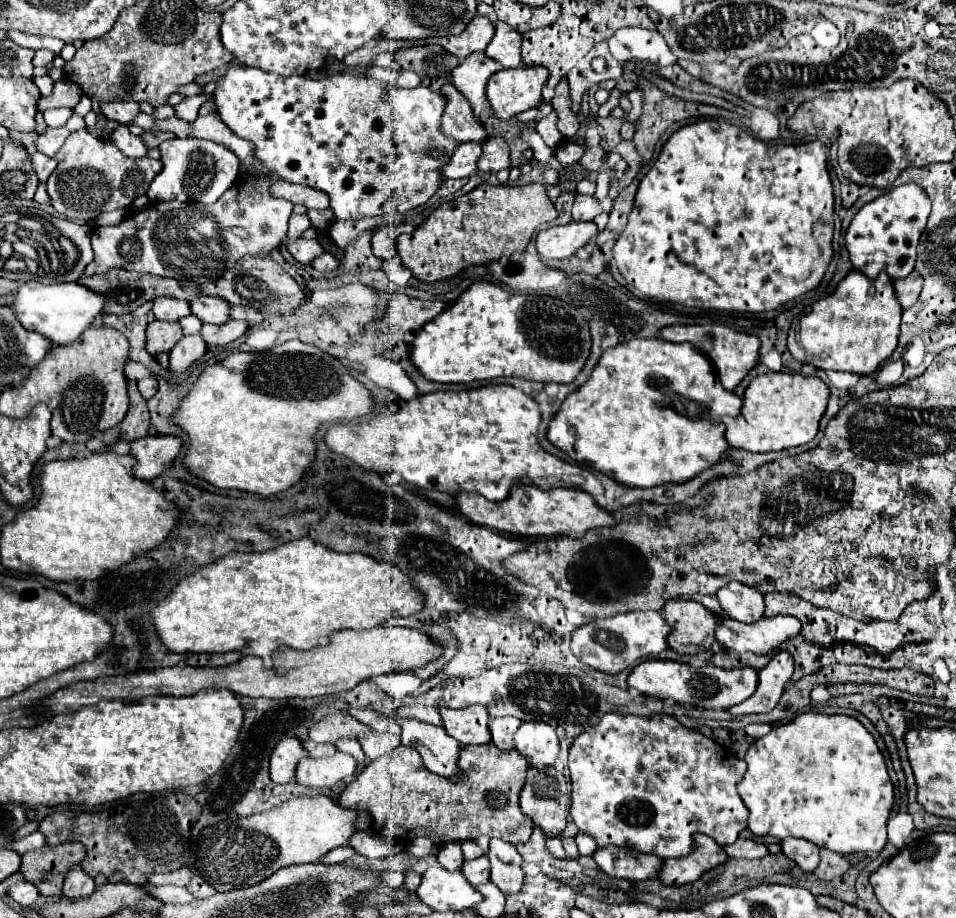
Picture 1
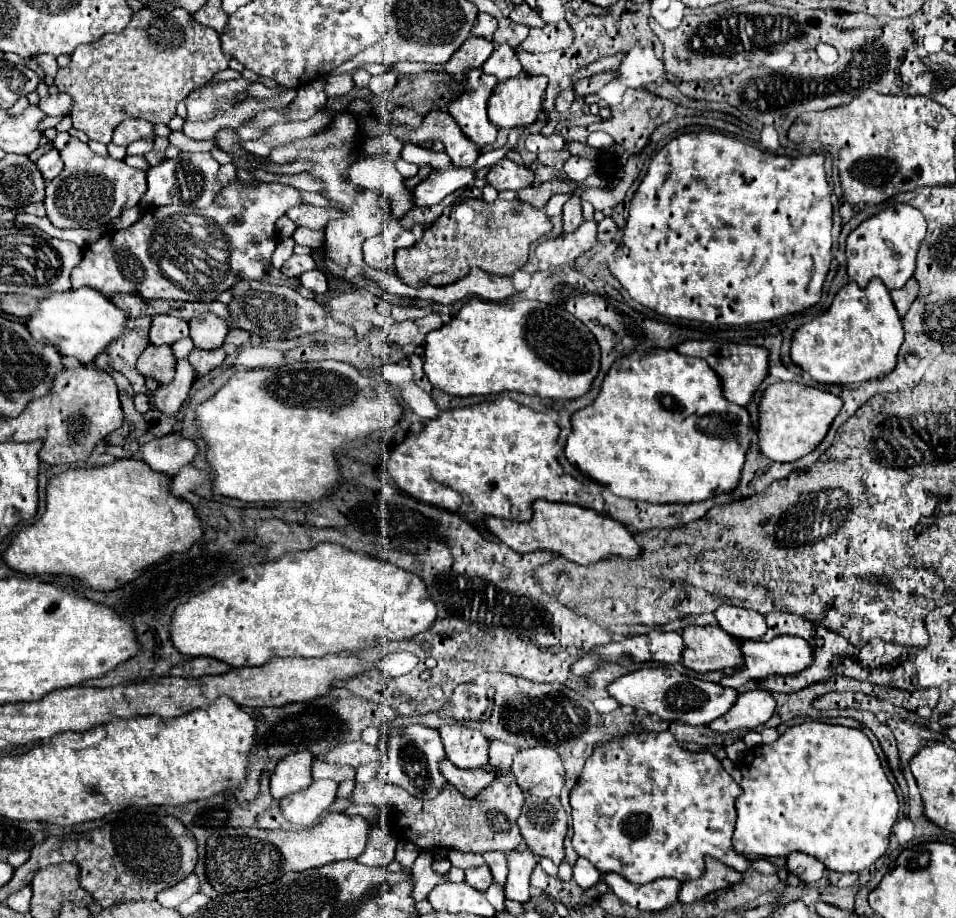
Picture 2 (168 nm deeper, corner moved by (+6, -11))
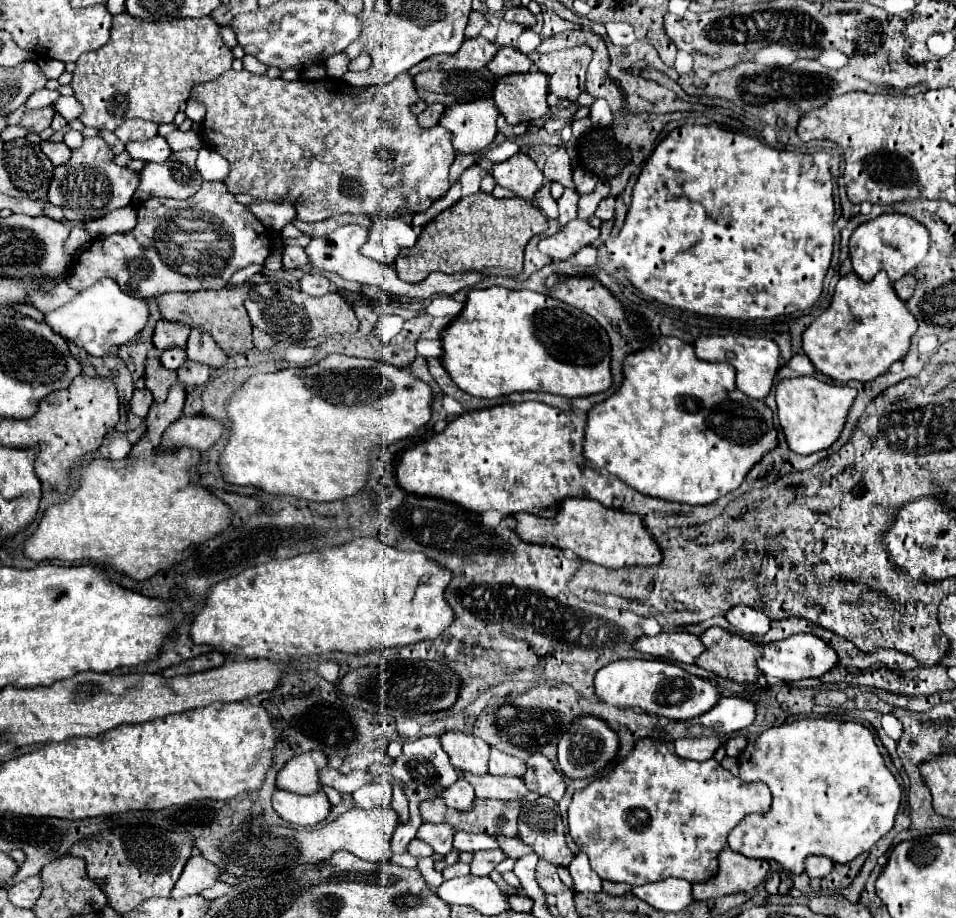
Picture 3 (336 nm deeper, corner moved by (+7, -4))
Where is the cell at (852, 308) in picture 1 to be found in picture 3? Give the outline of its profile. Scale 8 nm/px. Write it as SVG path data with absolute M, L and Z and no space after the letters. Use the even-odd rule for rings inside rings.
M884 271L876 273L868 283L856 273L848 273L838 281L830 307L806 329L802 349L826 377L840 383L866 383L884 375L892 363L904 359L916 329L914 315L900 301Z

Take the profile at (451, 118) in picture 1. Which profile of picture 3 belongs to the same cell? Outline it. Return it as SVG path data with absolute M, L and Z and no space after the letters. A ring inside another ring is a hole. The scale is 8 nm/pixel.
M458 153L458 155L456 155L456 161L454 161L452 167L450 167L450 181L456 183L456 181L460 179L460 175L462 175L468 167L472 167L472 165L474 165L474 157L464 157L462 153Z

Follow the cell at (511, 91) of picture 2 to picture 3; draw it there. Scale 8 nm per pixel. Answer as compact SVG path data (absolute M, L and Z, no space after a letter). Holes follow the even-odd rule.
M540 71L522 73L522 75L506 75L500 77L500 85L496 85L494 101L498 111L506 117L510 125L528 123L540 119L550 113L548 103L548 77Z

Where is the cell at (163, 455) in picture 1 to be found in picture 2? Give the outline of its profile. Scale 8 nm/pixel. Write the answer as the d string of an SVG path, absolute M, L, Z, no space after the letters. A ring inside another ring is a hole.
M167 434L155 438L139 448L141 460L155 472L173 478L197 454L197 446L181 434Z

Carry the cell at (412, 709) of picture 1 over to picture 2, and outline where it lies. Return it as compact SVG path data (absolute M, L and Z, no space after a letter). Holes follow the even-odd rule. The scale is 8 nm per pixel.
M409 724L405 728L389 728L385 738L387 738L387 746L385 746L387 764L383 768L383 780L405 788L411 796L435 798L441 786L445 784L445 778L439 774L437 768L439 762L445 758L439 732L423 724ZM405 764L415 764L415 766L405 766Z

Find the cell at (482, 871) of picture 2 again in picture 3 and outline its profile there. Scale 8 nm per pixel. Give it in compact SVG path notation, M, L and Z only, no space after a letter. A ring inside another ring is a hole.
M488 849L488 851L476 851L474 859L470 863L472 867L472 875L490 875L490 871L494 869L496 863L500 863L502 859L506 859L502 849Z

